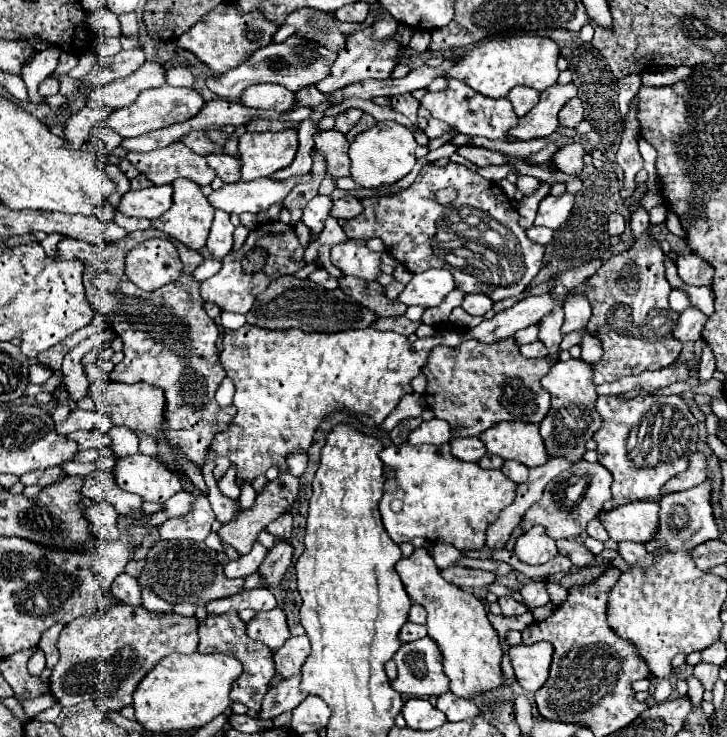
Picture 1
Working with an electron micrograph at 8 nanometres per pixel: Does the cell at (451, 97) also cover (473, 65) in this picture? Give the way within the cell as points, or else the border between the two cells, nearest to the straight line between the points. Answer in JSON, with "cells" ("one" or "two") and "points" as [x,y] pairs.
{"cells":"two","points":[[448,78],[462,81],[471,89],[477,91],[477,93],[485,95],[485,97],[507,98]]}

